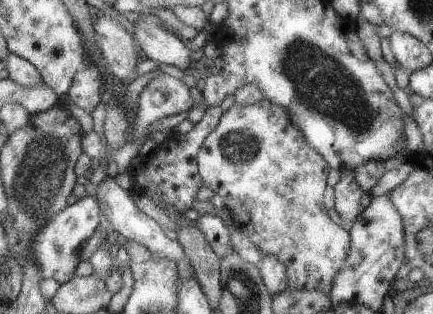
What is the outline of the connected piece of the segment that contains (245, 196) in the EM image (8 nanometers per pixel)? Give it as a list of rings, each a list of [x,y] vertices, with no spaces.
[[[263,98],[251,105],[233,104],[222,113],[216,128],[205,138],[197,156],[199,175],[224,199],[236,227],[253,242],[263,256],[274,255],[286,267],[288,287],[315,290],[329,295],[333,280],[349,255],[349,229],[335,224],[323,204],[327,175],[332,167],[311,147],[290,113],[280,105]]]

